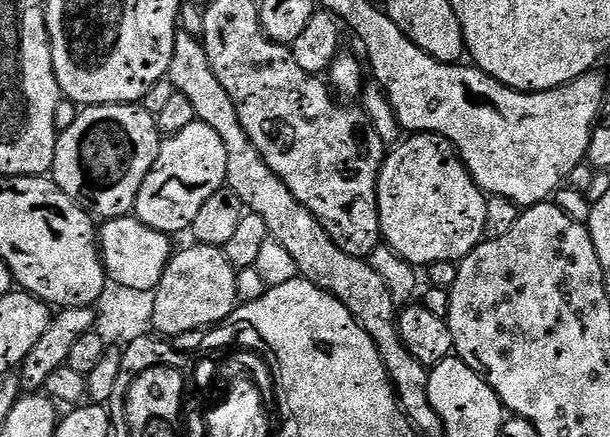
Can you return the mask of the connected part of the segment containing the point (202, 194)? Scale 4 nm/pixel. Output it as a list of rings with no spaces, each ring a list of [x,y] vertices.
[[[193,122],[184,128],[184,132],[176,132],[176,136],[166,138],[162,143],[156,164],[152,172],[144,180],[140,188],[140,196],[136,196],[134,214],[148,228],[156,228],[160,232],[177,236],[181,230],[189,231],[194,225],[200,207],[212,196],[212,192],[226,186],[226,173],[228,172],[228,148],[224,148],[224,140],[207,122]]]

